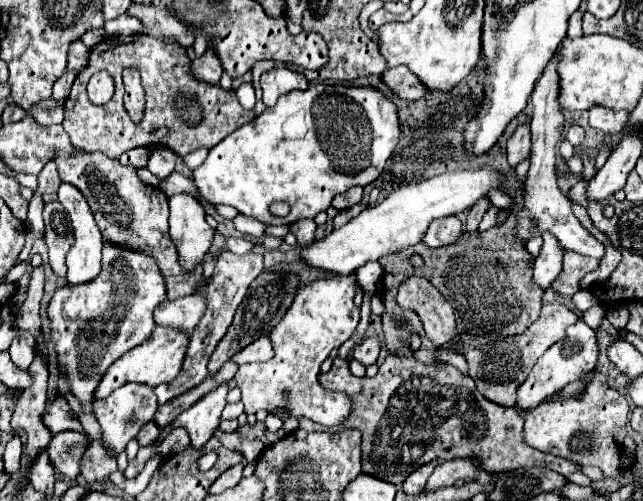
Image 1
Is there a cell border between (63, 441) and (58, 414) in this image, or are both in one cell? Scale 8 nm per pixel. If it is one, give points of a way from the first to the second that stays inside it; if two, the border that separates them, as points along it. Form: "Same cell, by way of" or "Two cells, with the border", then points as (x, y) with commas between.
Two cells, with the border (53, 435), (58, 434), (58, 432), (63, 432), (66, 430), (75, 430), (78, 432), (83, 431)

